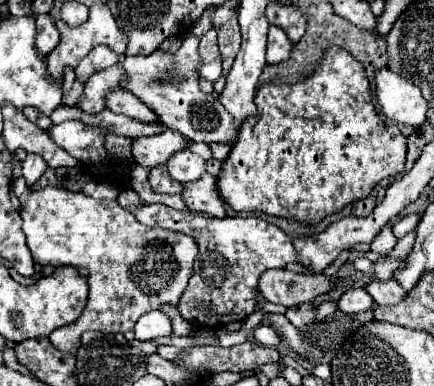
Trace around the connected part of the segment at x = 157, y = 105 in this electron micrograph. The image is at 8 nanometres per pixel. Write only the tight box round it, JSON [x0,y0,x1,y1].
[122,34,238,146]

